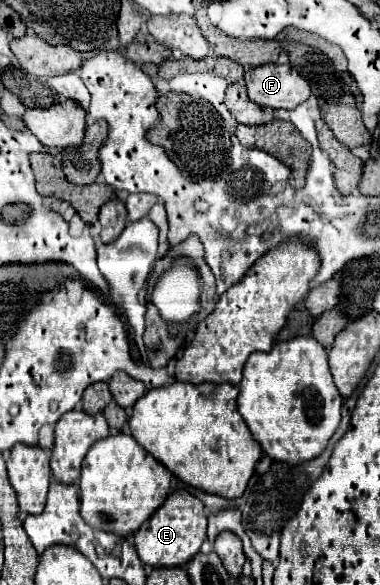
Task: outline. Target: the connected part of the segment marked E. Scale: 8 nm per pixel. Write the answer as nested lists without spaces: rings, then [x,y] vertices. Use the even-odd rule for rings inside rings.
[[[185,489],[173,491],[165,503],[135,531],[135,549],[145,565],[177,567],[185,565],[201,547],[207,533],[205,505]]]

